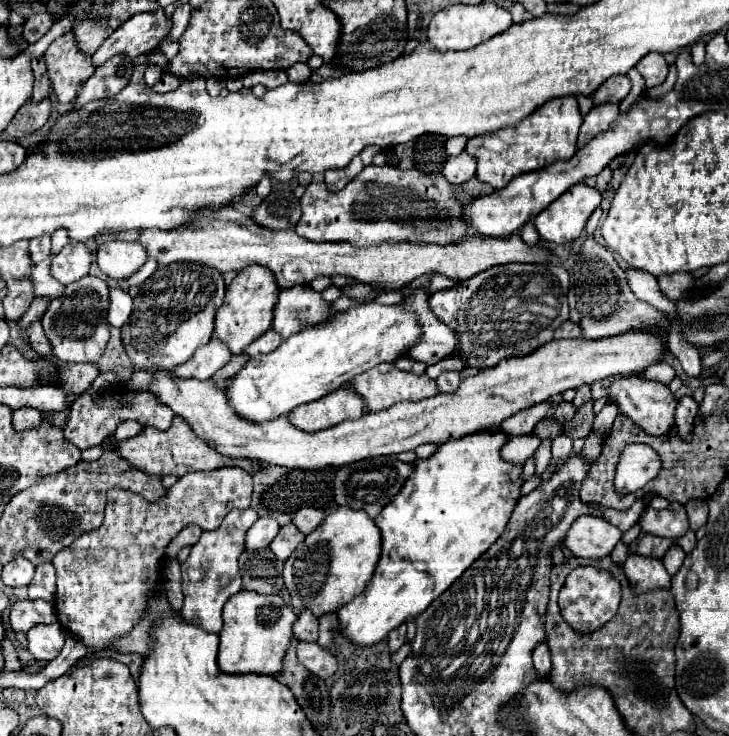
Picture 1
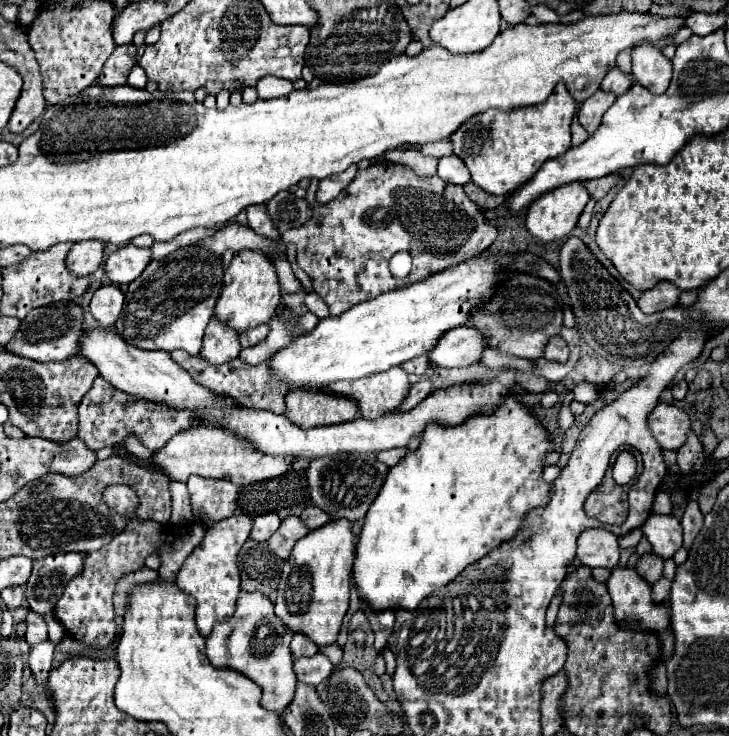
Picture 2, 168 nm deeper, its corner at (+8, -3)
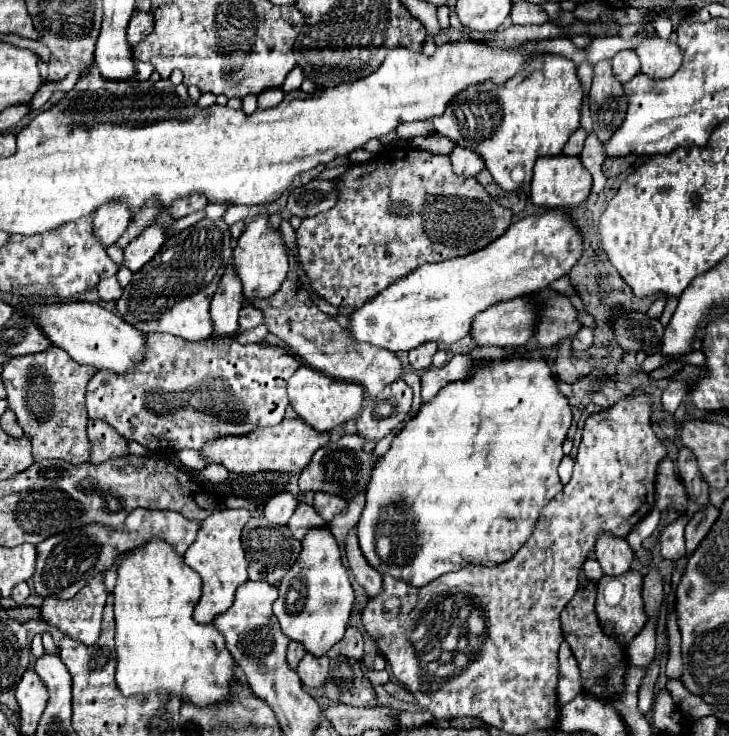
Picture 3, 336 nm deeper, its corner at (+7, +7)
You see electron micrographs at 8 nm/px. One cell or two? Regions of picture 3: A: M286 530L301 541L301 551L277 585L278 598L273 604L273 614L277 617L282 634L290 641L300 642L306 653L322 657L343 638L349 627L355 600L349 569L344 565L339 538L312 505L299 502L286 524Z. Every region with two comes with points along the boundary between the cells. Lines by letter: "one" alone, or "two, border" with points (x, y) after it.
A: two, border (326, 524), (312, 527), (301, 541)

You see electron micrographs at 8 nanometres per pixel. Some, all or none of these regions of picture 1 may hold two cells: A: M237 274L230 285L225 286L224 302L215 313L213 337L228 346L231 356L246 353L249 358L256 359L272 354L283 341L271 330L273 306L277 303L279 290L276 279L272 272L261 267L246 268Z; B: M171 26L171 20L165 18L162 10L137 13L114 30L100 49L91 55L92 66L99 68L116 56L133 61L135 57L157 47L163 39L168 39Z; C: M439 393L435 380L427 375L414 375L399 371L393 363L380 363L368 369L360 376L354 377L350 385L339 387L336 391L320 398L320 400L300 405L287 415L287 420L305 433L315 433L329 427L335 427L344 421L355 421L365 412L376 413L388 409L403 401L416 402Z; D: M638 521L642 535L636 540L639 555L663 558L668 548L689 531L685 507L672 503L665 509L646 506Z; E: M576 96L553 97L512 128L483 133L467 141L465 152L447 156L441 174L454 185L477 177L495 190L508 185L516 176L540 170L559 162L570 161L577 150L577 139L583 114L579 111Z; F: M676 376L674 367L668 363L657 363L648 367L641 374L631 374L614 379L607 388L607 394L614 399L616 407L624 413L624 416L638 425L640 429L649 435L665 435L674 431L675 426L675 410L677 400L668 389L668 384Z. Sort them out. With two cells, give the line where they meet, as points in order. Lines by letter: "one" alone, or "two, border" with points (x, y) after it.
A: two, border (271, 330), (267, 330), (258, 336), (244, 350), (245, 352)
B: one
C: two, border (349, 386), (362, 398), (366, 410)
D: two, border (642, 533), (650, 532), (659, 536), (667, 536), (673, 540)
E: two, border (464, 152), (467, 152), (475, 159), (476, 175)
F: two, border (640, 375), (659, 380), (667, 385)

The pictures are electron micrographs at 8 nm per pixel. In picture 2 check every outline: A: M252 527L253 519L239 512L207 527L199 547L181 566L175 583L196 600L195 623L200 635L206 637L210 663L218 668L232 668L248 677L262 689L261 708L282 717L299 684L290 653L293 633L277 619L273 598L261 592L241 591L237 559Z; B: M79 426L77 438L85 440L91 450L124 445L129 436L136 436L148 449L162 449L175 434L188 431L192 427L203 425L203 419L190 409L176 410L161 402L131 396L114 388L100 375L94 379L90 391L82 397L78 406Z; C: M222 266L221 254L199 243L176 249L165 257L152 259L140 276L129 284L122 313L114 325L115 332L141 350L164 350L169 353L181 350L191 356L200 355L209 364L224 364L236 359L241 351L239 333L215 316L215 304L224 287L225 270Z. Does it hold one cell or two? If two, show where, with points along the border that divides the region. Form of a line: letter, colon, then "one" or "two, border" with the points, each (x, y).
A: two, border (241, 591), (237, 597), (233, 614), (223, 621), (219, 621), (208, 632), (207, 637)
B: one
C: two, border (214, 315), (207, 321), (205, 326), (199, 354)

